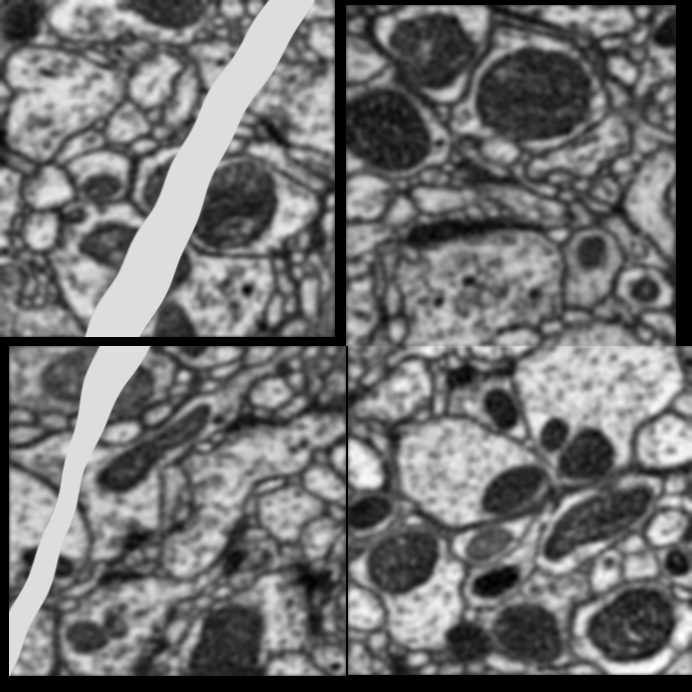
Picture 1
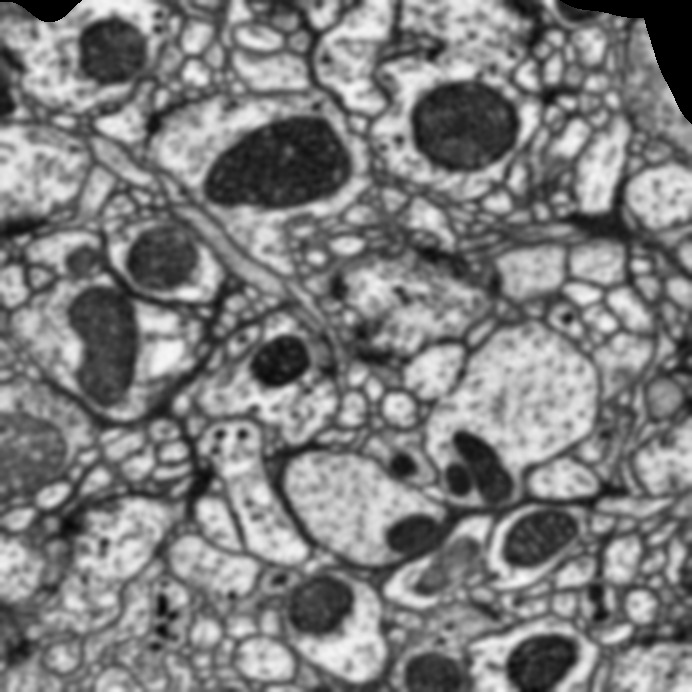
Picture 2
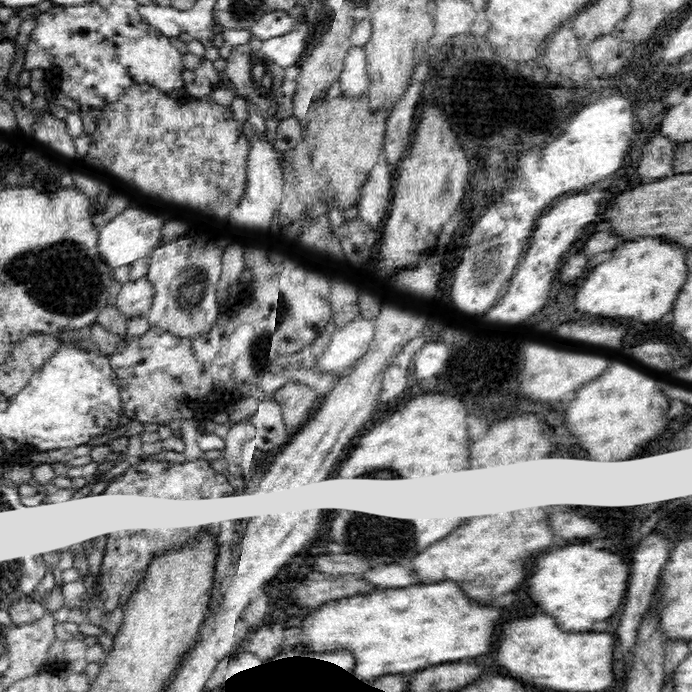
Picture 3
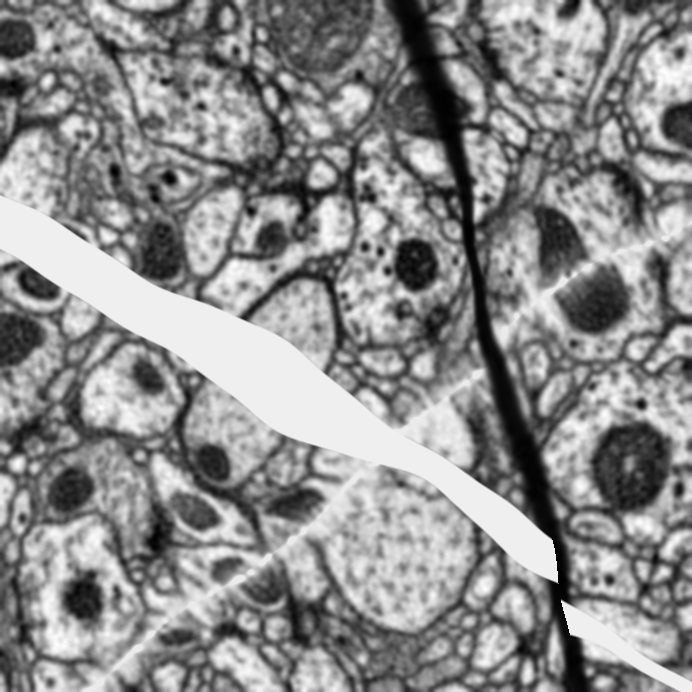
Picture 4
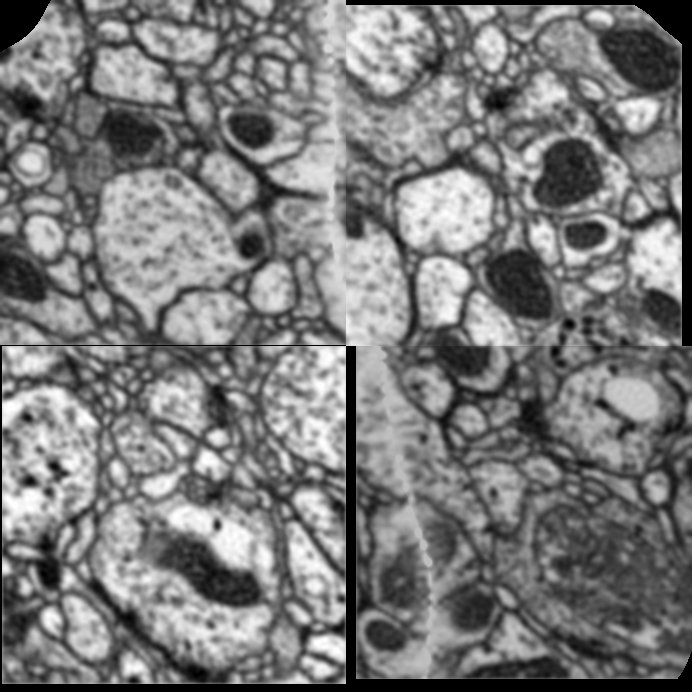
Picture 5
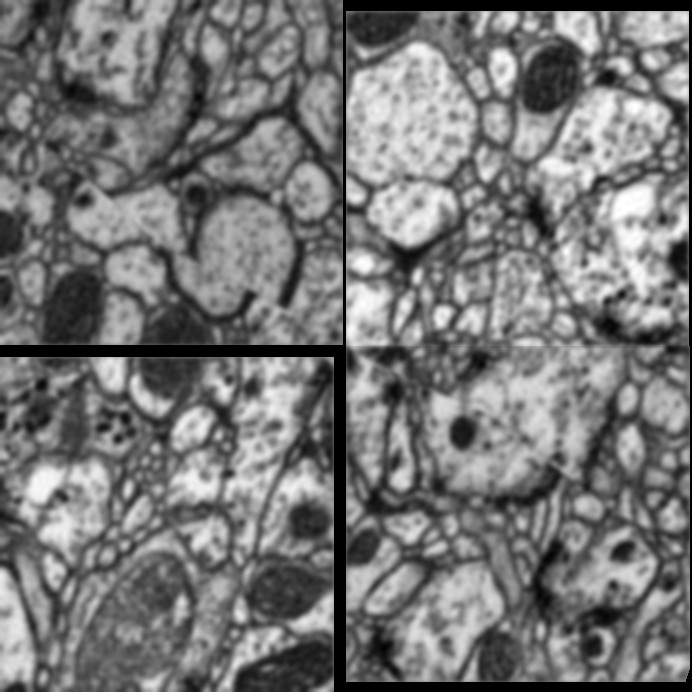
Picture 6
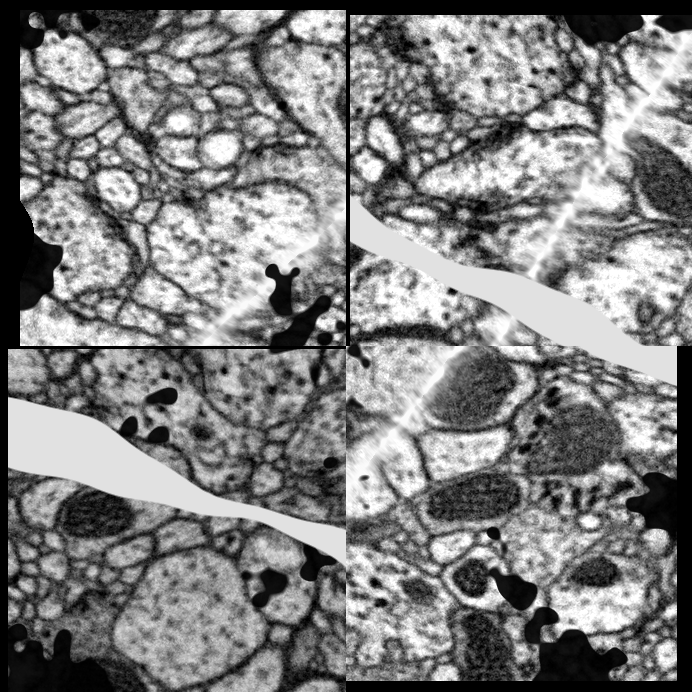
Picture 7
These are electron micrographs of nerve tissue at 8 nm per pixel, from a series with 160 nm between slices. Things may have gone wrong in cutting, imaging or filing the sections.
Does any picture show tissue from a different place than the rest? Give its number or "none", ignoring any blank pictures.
3

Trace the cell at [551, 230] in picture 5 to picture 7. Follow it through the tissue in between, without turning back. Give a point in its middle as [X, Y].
[445, 548]

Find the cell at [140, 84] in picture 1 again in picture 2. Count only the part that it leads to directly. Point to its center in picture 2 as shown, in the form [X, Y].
[136, 121]

